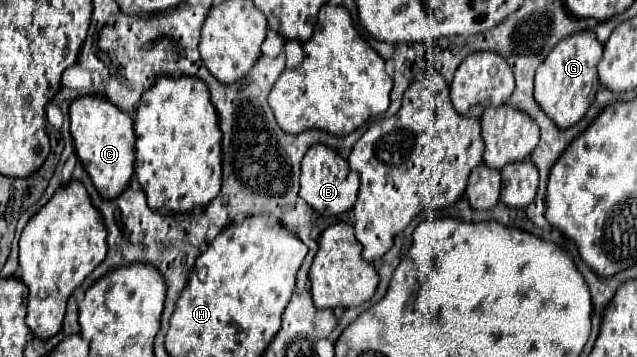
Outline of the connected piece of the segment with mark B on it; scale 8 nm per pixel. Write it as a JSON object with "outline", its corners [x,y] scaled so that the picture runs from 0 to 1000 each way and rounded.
{"outline":[[[495,406],[482,423],[473,457],[473,535],[469,552],[479,557],[495,597],[504,608],[520,608],[554,585],[564,535],[564,496],[551,485],[545,451],[532,440],[513,406]]]}

